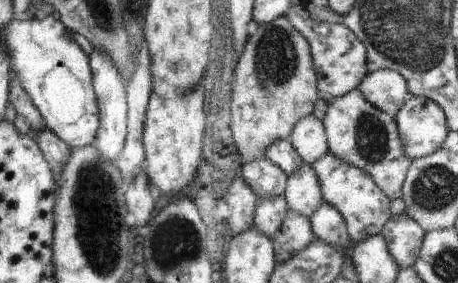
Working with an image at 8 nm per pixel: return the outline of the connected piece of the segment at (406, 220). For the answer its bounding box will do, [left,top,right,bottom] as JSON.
[381,214,425,267]

